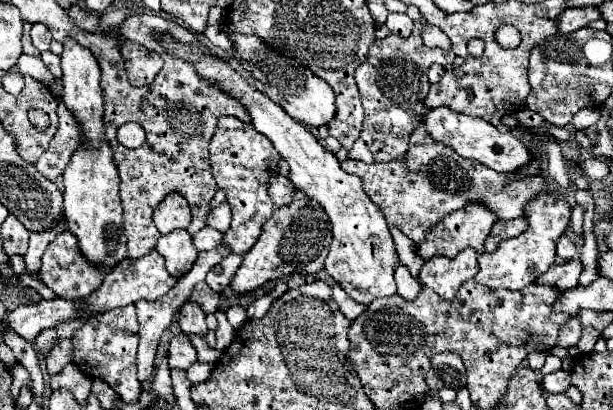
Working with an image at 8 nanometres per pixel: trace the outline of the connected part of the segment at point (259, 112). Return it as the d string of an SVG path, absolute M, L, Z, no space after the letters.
M171 36L161 38L163 46L167 46L167 52L173 52L177 58L189 60L195 64L197 72L203 74L209 82L217 84L227 94L239 98L253 120L255 130L265 134L279 154L289 162L291 168L291 182L297 190L305 192L311 200L317 200L325 212L329 214L331 226L333 226L333 242L329 256L325 260L325 270L331 274L331 278L343 286L343 290L359 304L371 304L375 298L383 298L387 294L395 294L395 280L393 270L397 266L397 252L391 236L389 226L385 222L385 214L371 202L371 198L365 194L363 184L357 176L347 174L333 152L325 150L317 138L297 120L287 116L281 106L277 106L273 100L269 100L263 92L255 90L251 84L247 84L227 62L219 62L215 58L199 54L197 48L175 44Z

